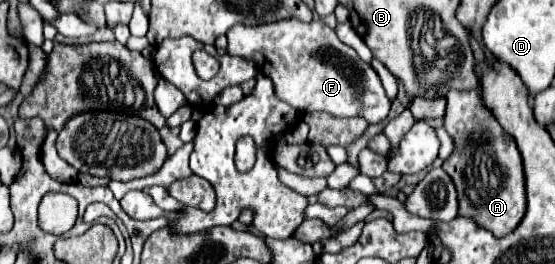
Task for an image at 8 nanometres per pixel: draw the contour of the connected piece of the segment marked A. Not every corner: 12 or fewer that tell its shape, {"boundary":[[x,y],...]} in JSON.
{"boundary":[[479,90],[447,92],[459,214],[495,236],[527,206],[515,140]]}

